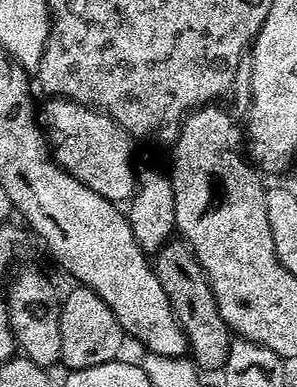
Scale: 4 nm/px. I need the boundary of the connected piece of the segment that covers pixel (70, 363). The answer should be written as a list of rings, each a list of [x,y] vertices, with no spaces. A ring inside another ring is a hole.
[[[72,287],[62,297],[60,322],[62,323],[62,355],[60,361],[65,370],[98,367],[98,363],[110,363],[121,356],[126,342],[126,334],[118,319],[114,319],[114,311],[94,295],[94,291],[83,287]]]

